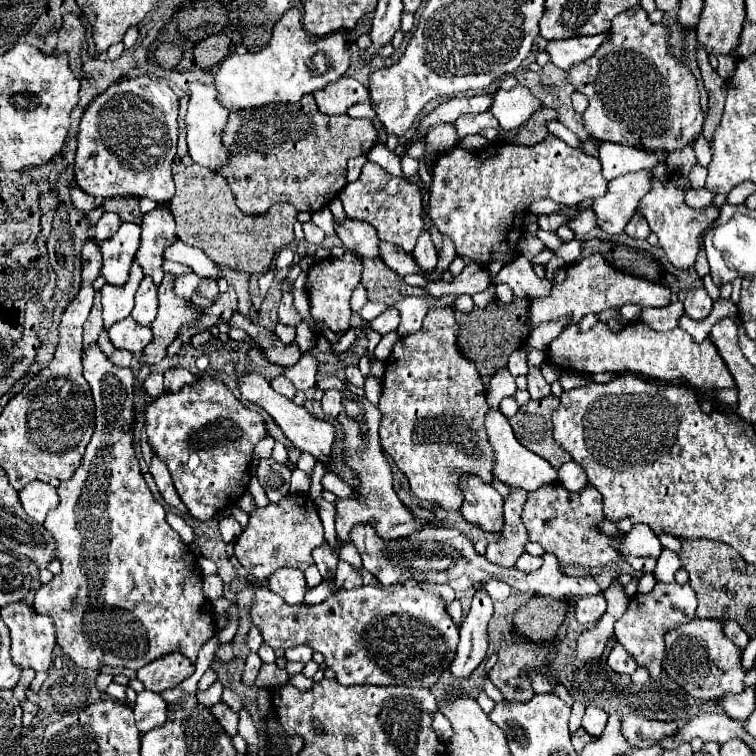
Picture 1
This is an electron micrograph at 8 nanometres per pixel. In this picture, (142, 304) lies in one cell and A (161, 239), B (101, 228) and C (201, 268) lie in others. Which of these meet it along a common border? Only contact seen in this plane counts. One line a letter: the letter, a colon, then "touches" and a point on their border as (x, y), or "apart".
A: touches (152, 280)
B: apart
C: apart

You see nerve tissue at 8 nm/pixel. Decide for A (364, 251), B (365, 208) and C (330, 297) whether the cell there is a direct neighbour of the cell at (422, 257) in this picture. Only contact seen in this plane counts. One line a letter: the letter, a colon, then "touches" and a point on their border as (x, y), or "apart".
A: apart
B: touches (420, 235)
C: apart

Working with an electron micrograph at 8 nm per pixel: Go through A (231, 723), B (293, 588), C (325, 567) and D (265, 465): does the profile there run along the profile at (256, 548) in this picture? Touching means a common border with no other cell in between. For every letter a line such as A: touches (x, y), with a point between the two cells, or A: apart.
A: apart
B: touches (284, 567)
C: touches (313, 549)
D: touches (280, 500)

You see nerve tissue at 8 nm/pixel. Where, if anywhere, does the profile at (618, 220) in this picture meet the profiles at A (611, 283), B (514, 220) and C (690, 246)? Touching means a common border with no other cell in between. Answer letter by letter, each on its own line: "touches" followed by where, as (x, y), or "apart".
A: apart
B: touches (602, 194)
C: touches (644, 194)

